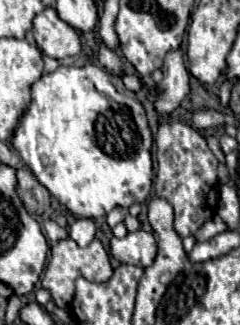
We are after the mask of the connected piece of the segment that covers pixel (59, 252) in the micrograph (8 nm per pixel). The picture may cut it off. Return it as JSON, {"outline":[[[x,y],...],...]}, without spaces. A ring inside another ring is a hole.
{"outline":[[[64,239],[64,241],[58,241],[56,245],[52,245],[52,257],[50,257],[46,273],[42,277],[42,287],[50,291],[54,303],[58,307],[70,305],[70,301],[74,297],[74,281],[78,277],[84,277],[84,279],[94,281],[94,283],[102,283],[102,281],[108,281],[112,277],[110,257],[98,239],[94,239],[88,247],[78,247],[74,239]]]}

